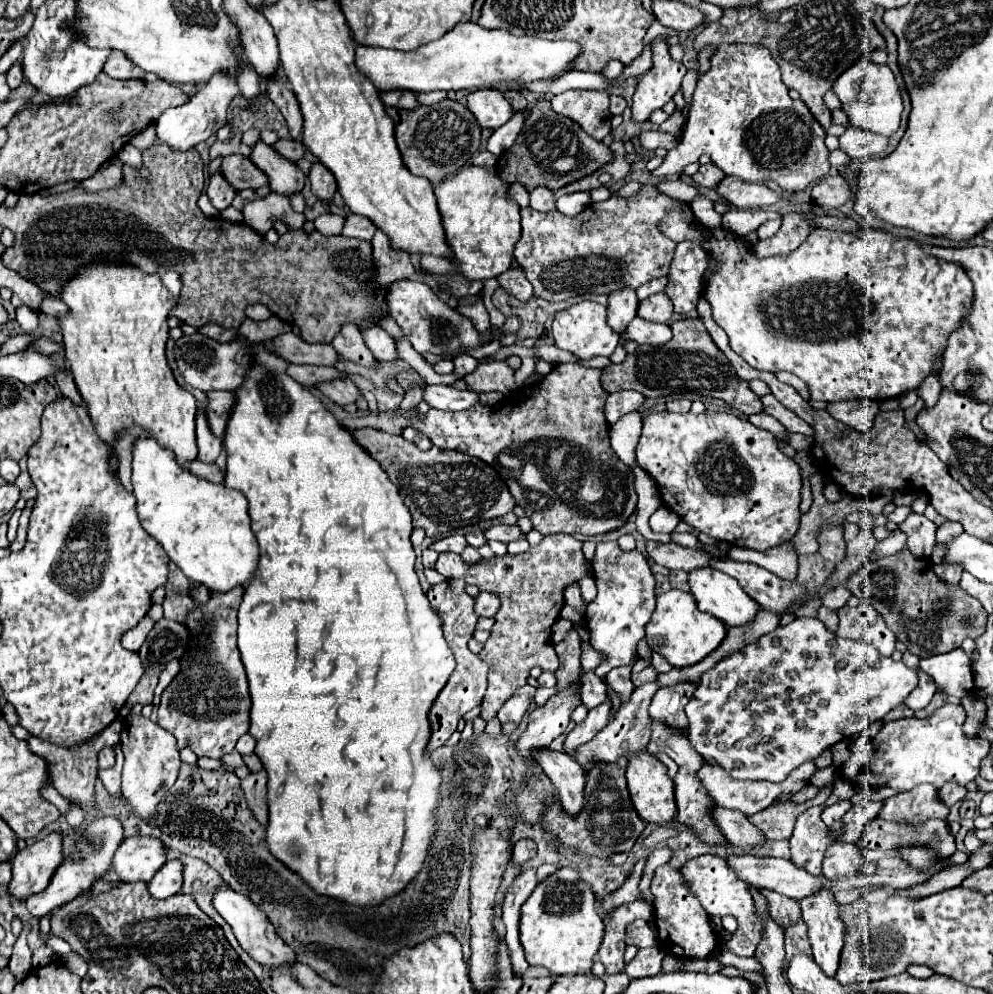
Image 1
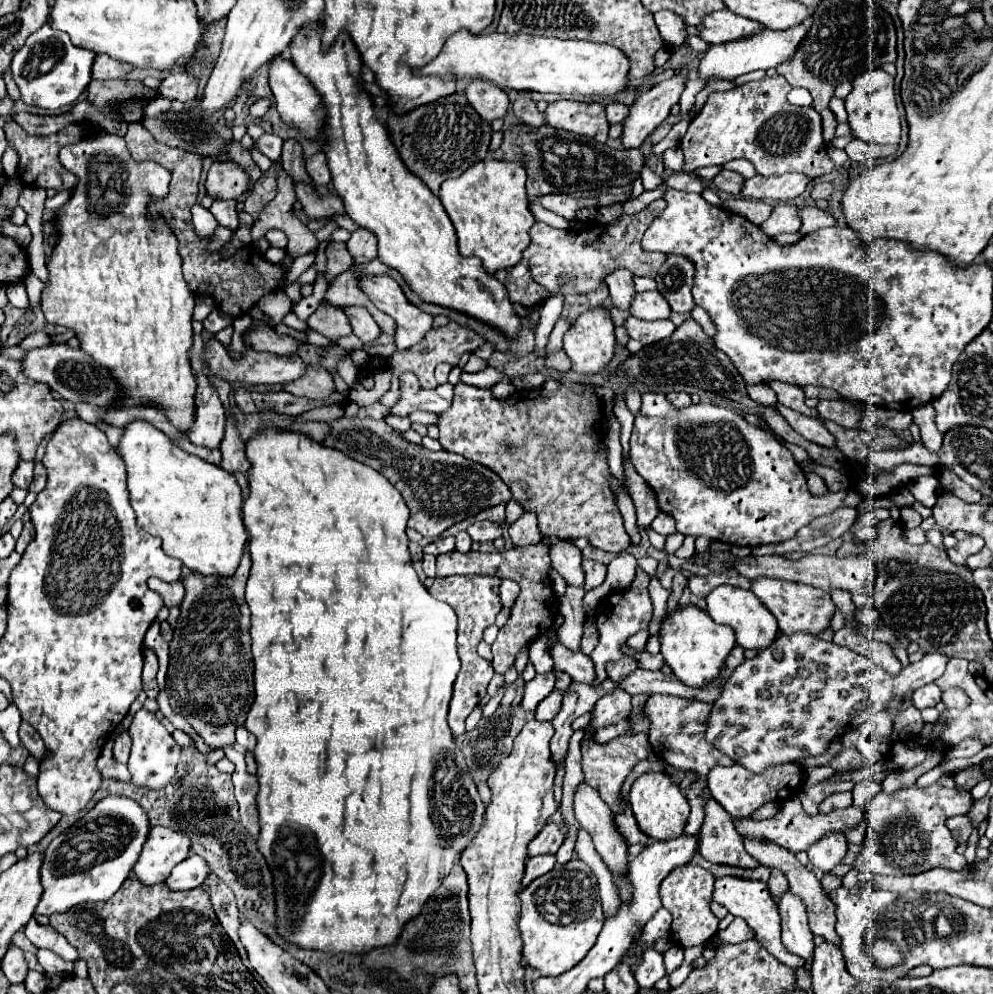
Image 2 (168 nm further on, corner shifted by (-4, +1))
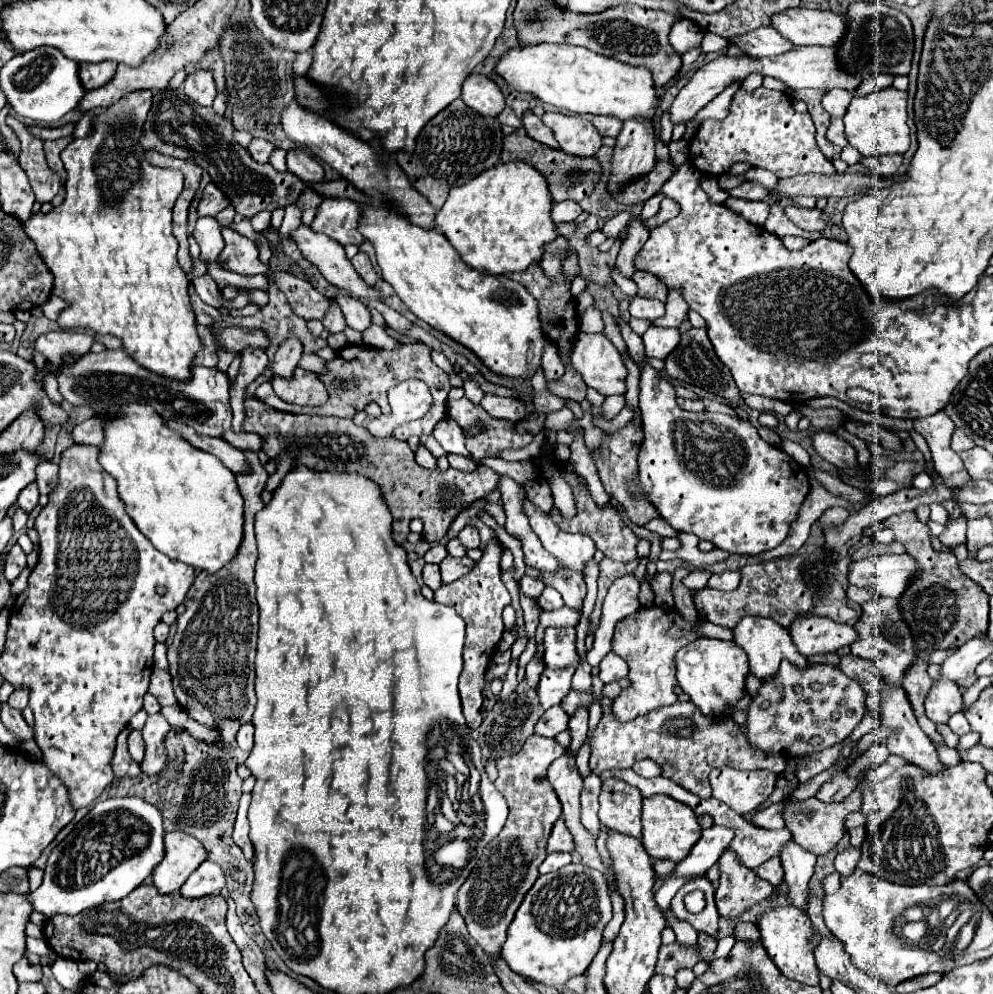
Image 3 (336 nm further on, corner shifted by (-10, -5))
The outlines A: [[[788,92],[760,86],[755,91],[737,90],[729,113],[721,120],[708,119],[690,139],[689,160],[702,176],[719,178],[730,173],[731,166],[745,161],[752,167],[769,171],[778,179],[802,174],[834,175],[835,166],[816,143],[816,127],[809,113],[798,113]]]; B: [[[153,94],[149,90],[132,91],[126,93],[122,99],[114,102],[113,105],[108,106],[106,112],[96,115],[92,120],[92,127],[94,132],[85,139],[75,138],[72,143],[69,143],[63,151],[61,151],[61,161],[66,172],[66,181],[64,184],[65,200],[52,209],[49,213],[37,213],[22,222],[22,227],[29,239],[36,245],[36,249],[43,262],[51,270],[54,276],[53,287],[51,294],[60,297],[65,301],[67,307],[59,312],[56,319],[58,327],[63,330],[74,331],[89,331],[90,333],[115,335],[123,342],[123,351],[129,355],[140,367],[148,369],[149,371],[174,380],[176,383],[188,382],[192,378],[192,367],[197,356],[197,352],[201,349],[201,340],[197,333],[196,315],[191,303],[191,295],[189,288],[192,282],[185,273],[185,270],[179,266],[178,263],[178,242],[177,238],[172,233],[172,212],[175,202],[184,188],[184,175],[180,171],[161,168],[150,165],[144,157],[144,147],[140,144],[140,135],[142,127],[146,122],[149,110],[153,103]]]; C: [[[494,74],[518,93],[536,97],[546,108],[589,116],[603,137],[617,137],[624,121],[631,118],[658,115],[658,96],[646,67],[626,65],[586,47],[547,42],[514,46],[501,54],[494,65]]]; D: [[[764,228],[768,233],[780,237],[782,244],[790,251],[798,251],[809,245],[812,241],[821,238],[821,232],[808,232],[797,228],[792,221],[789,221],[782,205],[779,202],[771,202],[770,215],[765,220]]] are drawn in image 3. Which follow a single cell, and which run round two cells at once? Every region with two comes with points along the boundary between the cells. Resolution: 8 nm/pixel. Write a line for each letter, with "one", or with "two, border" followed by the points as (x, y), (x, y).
A: one
B: one
C: two, border (588, 115), (613, 115), (623, 122)
D: two, border (781, 238), (787, 234), (793, 234), (810, 240)

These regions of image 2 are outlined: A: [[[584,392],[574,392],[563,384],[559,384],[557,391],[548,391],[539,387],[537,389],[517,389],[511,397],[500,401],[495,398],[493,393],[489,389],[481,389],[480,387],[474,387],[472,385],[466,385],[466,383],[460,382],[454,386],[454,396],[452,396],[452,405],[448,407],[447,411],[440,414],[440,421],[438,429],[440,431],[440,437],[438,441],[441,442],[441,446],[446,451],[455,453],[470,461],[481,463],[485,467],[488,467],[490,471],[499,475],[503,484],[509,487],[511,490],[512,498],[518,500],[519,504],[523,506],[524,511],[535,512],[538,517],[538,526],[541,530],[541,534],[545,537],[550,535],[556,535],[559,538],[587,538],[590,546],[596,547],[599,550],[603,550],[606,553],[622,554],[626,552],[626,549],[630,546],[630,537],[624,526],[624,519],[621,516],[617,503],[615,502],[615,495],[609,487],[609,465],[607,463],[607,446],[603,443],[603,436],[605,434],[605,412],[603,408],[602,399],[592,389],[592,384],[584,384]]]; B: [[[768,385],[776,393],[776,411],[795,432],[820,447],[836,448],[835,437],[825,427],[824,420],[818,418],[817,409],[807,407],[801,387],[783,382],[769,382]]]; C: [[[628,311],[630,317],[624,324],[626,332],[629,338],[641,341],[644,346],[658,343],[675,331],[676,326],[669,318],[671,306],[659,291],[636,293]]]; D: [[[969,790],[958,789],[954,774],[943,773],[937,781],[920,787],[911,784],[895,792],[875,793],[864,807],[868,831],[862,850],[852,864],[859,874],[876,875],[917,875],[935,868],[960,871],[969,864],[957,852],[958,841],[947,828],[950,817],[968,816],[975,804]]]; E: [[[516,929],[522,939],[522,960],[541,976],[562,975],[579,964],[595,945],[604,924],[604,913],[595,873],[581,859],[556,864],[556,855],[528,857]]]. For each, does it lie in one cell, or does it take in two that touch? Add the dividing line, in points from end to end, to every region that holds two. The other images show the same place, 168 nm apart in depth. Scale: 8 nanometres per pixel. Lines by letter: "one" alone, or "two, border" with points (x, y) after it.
A: one
B: two, border (778, 403), (780, 402), (793, 410), (817, 418)
C: two, border (630, 316), (646, 320), (668, 318)
D: one
E: two, border (555, 863), (547, 872), (540, 877), (534, 878), (522, 887)

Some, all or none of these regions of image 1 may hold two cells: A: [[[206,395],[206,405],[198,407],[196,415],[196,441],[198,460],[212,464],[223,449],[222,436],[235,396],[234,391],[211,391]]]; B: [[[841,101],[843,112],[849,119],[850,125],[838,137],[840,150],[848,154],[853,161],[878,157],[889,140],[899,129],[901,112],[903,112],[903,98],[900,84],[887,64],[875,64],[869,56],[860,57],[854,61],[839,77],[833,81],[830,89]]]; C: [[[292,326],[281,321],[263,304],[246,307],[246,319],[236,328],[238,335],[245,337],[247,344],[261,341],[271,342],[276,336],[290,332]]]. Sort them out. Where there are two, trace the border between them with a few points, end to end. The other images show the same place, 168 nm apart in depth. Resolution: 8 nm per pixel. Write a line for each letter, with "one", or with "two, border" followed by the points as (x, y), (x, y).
A: two, border (204, 407), (203, 416), (207, 427), (216, 437), (221, 439)
B: two, border (850, 125), (857, 125), (887, 137)
C: two, border (273, 315), (257, 320), (246, 318)

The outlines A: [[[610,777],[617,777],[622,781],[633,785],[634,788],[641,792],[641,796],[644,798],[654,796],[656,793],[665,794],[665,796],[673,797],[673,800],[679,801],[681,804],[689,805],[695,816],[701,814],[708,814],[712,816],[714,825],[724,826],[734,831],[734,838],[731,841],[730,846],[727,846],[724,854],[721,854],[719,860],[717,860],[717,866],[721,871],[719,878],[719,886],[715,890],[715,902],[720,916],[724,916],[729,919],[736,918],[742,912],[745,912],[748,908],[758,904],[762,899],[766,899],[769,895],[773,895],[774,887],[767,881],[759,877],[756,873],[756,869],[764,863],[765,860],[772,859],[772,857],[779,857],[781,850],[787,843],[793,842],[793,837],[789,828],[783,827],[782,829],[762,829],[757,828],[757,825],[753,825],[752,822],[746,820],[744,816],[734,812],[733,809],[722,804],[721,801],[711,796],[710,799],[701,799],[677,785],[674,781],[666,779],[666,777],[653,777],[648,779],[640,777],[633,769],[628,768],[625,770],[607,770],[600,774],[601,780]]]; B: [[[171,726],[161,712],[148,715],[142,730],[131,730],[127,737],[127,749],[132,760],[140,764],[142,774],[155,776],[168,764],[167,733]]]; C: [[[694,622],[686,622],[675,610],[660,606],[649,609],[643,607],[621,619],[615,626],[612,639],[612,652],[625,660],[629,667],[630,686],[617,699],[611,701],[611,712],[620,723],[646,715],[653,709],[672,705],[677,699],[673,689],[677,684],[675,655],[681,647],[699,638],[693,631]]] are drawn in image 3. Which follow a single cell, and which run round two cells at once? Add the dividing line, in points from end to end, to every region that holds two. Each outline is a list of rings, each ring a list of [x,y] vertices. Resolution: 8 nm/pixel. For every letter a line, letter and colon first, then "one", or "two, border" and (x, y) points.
A: two, border (729, 847), (743, 865), (755, 870)
B: two, border (142, 730), (141, 736), (144, 752), (143, 757), (139, 761), (140, 763)
C: one

